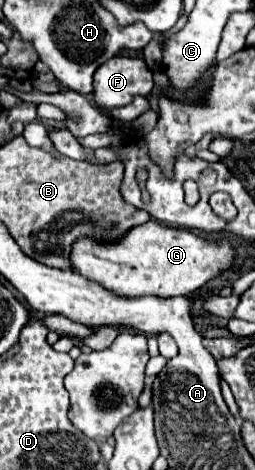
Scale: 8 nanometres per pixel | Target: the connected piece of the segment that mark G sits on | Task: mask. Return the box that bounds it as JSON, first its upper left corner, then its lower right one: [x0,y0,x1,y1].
[71,221,235,297]

